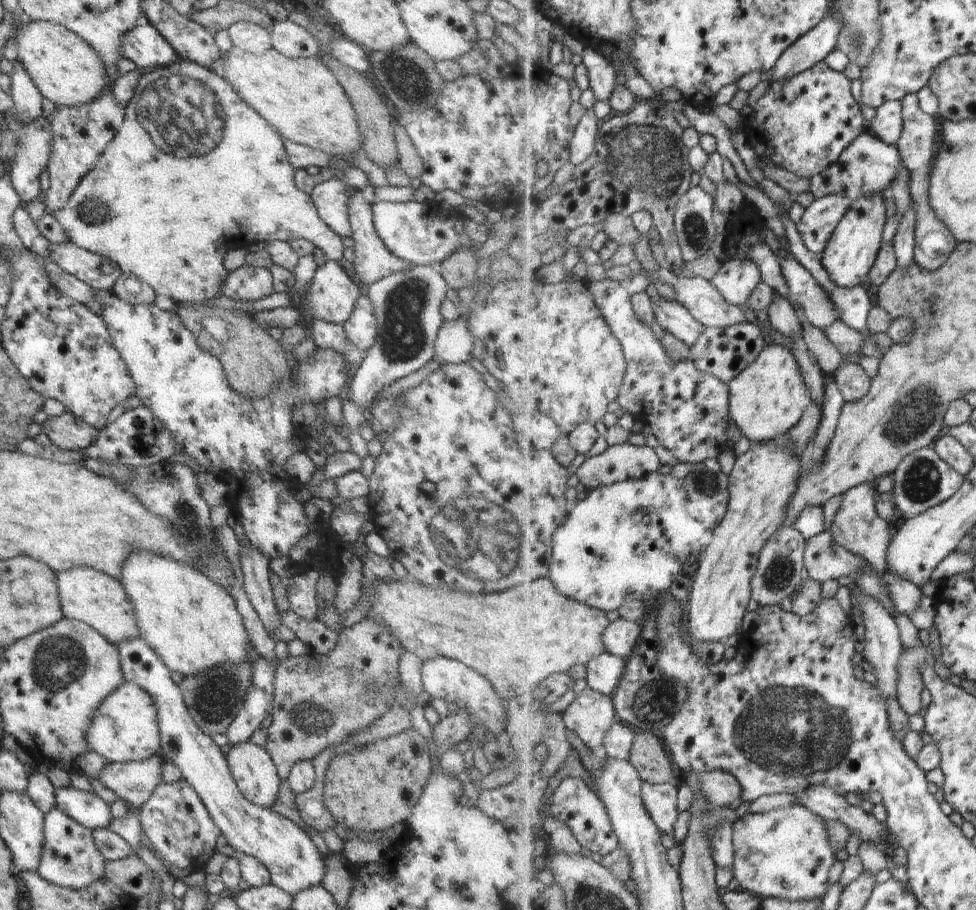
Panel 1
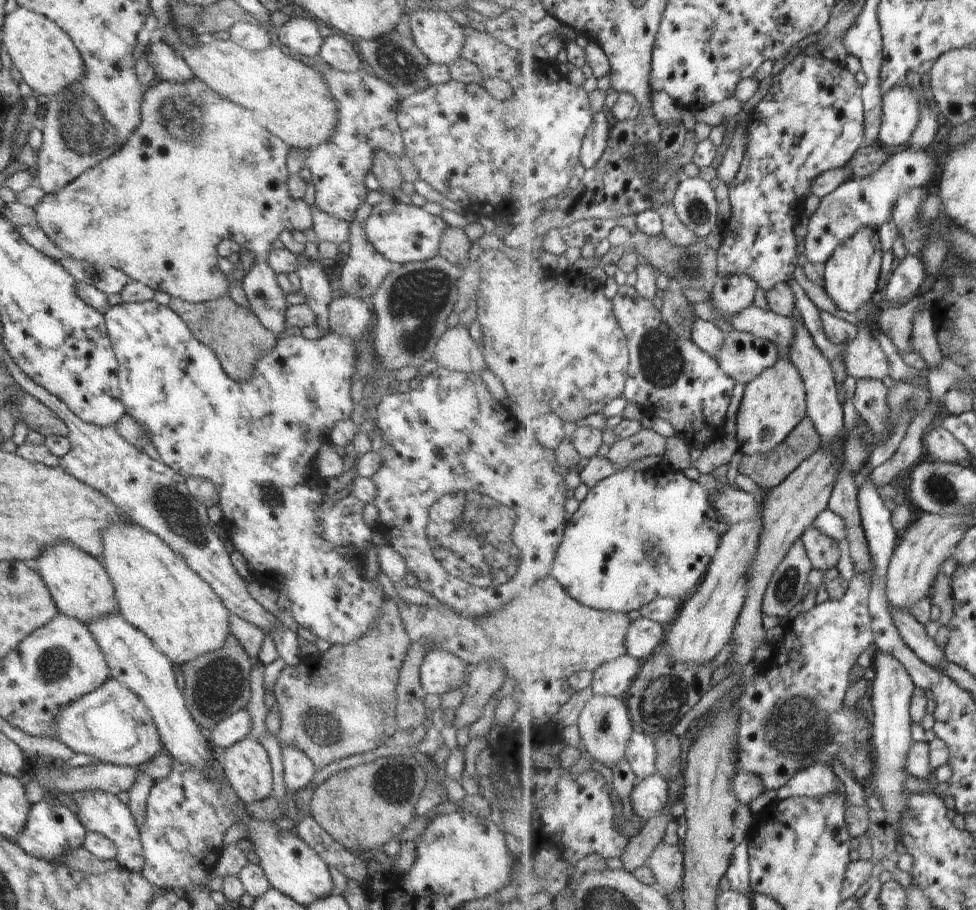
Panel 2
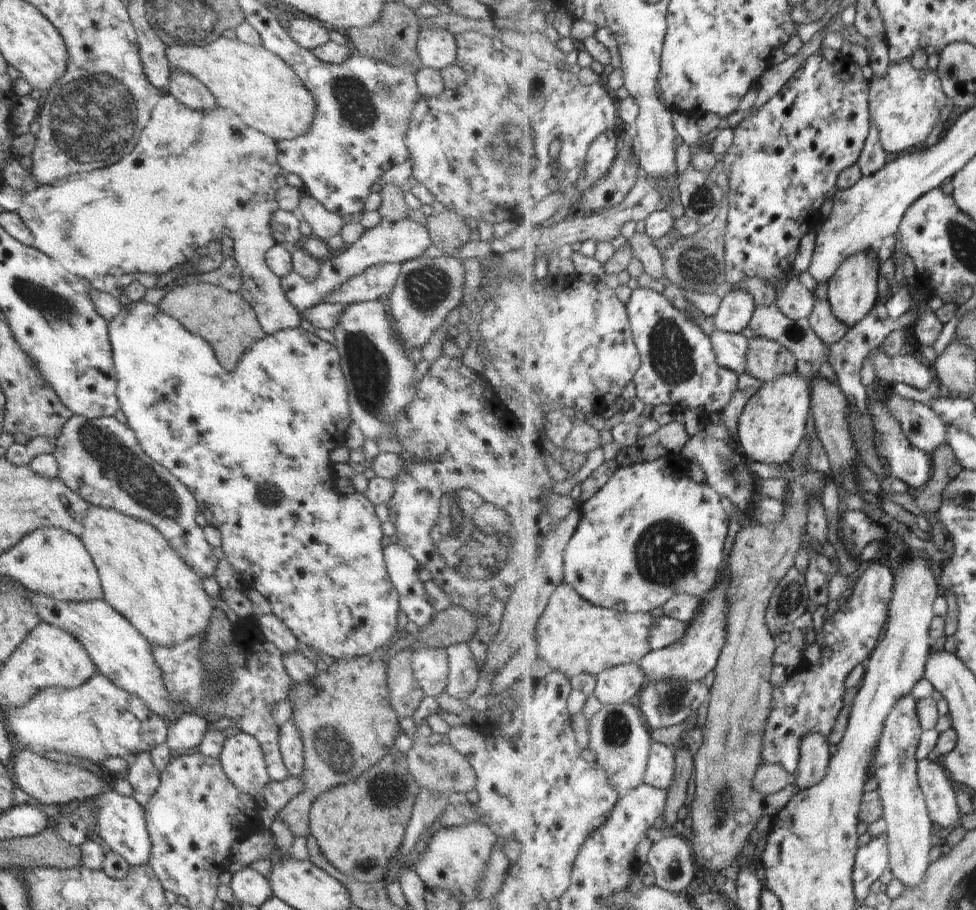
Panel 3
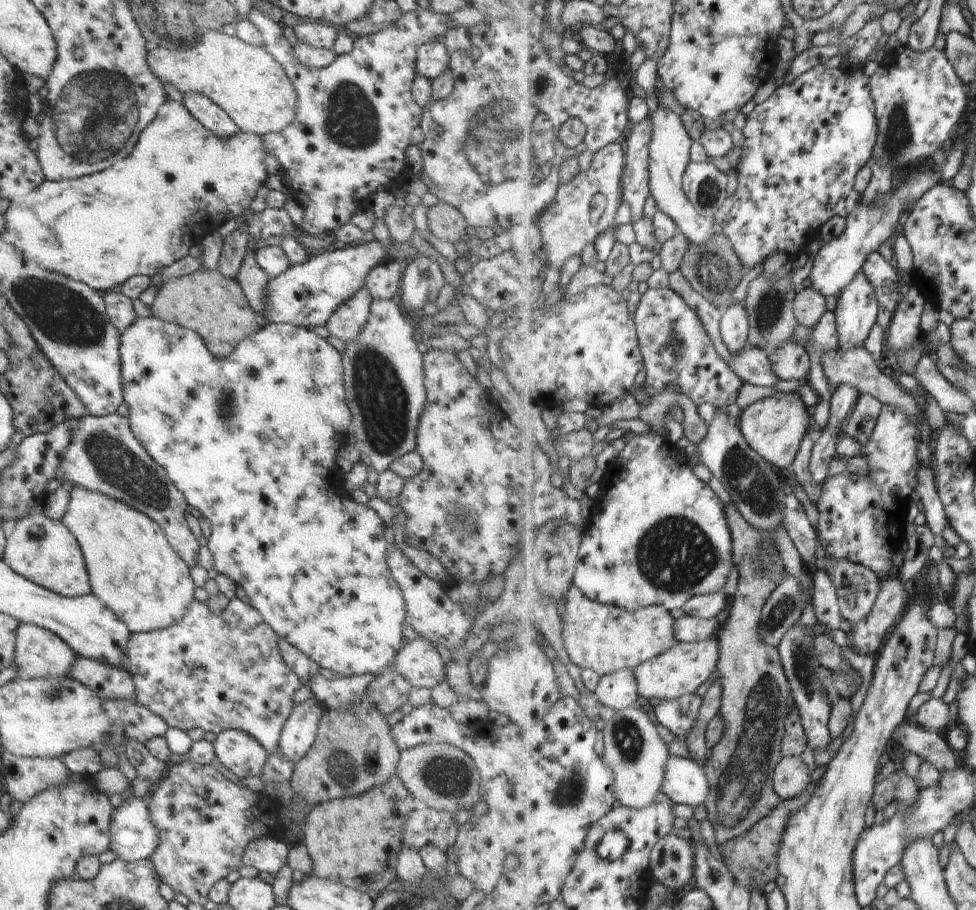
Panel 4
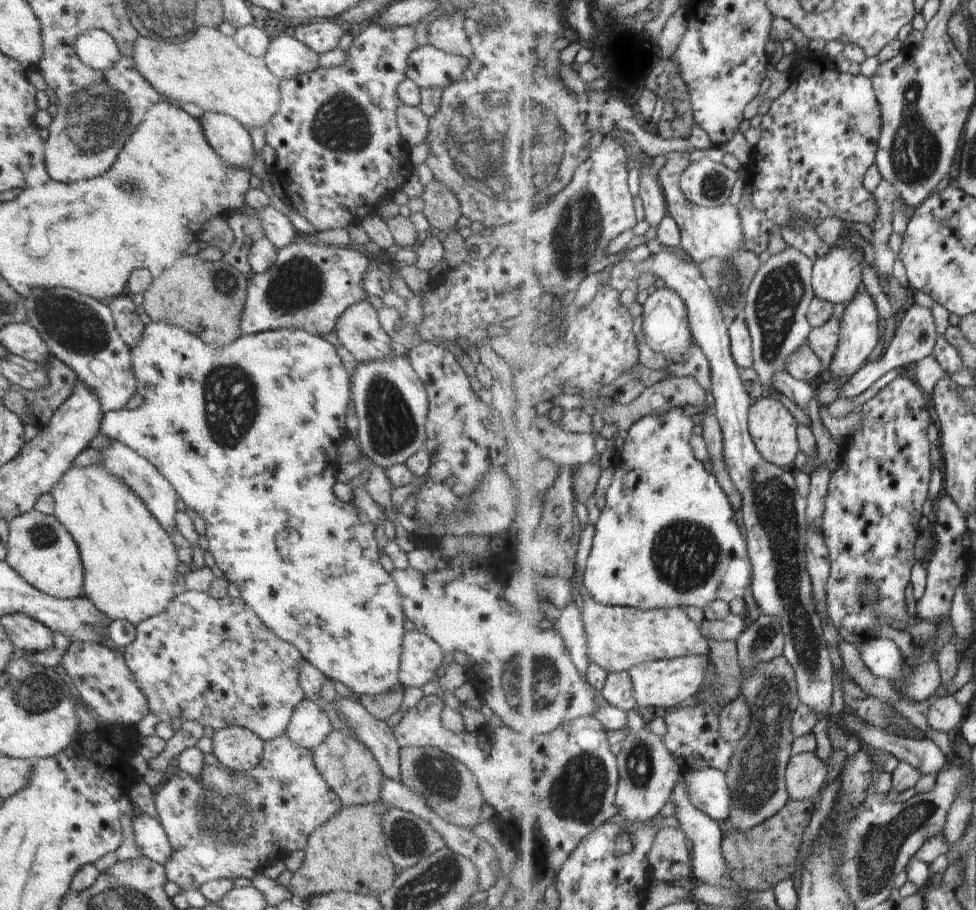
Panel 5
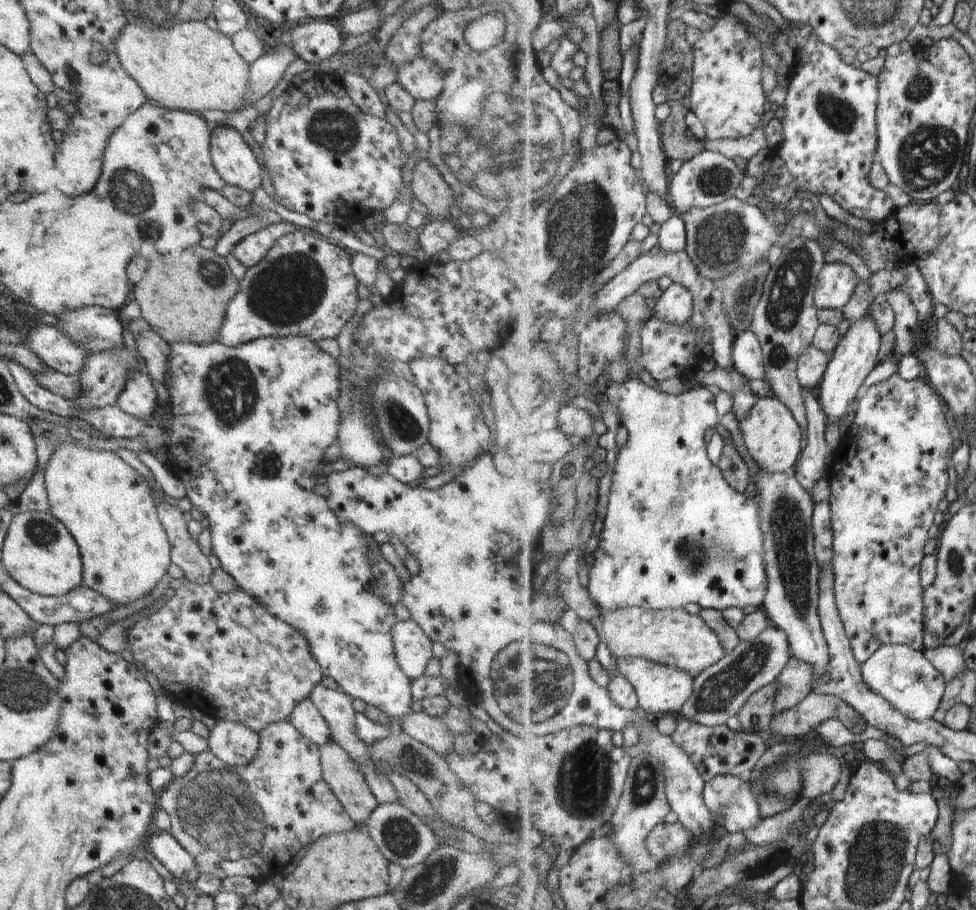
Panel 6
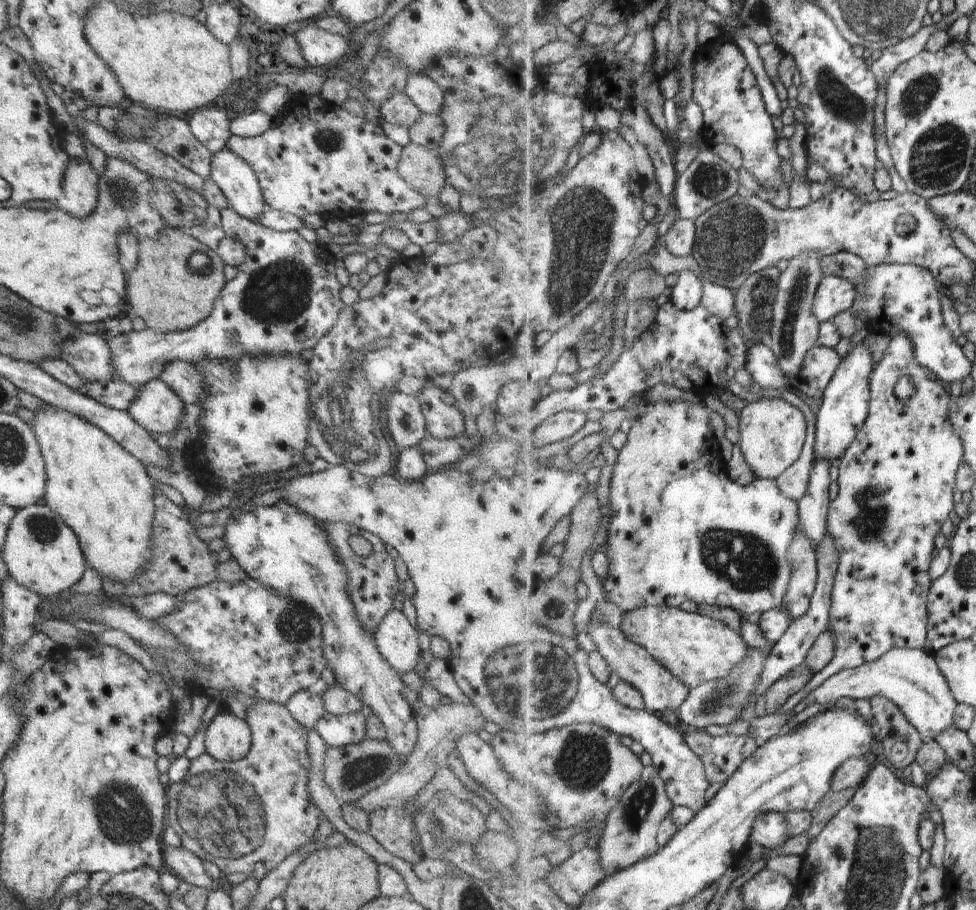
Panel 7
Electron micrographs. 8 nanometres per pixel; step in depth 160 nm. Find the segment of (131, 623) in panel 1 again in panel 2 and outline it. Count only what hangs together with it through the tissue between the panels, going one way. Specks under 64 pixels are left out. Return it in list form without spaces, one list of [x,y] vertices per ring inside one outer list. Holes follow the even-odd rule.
[[[61,541],[45,548],[40,557],[24,562],[40,575],[63,615],[91,623],[112,613],[119,614],[115,590],[103,563],[78,547]]]

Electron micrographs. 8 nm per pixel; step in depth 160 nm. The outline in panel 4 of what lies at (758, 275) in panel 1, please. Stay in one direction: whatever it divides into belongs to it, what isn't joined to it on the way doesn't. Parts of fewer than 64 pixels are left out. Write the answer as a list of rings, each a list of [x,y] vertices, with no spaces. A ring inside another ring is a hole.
[[[736,302],[723,311],[721,335],[733,356],[736,356],[749,343],[751,320],[744,302]]]

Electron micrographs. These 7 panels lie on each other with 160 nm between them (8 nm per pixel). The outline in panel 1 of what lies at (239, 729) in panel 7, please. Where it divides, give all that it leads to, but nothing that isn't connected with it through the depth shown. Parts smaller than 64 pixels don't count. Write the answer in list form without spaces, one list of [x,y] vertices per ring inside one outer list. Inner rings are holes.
[[[250,741],[231,745],[227,765],[242,796],[256,806],[271,809],[281,778],[263,747]]]

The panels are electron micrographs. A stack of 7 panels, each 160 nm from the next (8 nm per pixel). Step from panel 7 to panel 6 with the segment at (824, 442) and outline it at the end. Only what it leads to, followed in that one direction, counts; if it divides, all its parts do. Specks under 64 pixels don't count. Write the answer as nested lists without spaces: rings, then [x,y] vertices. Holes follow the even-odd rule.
[[[869,315],[863,321],[851,324],[851,329],[833,354],[832,363],[821,386],[822,394],[820,400],[829,416],[829,422],[836,422],[840,425],[840,421],[846,419],[848,410],[857,397],[858,390],[865,386],[872,372],[879,367],[879,355],[882,347],[883,335],[880,333],[878,324],[872,316]]]

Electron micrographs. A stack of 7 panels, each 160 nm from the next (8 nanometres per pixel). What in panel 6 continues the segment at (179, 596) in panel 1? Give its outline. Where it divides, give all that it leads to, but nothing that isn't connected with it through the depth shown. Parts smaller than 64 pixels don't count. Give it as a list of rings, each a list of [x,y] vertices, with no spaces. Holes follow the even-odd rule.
[[[62,442],[50,456],[44,470],[44,486],[50,503],[48,513],[64,524],[79,547],[83,586],[102,594],[118,607],[148,596],[168,572],[172,562],[170,542],[158,519],[156,500],[146,478],[115,452]]]

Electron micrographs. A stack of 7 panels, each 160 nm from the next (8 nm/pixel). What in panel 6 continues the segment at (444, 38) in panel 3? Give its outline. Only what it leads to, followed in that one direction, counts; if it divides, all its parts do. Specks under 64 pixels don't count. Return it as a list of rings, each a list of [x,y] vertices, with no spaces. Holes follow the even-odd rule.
[[[420,55],[398,70],[396,81],[415,102],[436,102],[444,89],[444,76],[432,62]]]

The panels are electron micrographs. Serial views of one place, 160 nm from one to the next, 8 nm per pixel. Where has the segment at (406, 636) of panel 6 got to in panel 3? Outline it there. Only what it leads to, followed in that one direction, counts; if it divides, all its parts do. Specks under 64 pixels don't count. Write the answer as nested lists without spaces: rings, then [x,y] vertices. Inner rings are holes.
[[[416,648],[411,656],[411,665],[425,696],[436,698],[445,692],[449,662],[444,648]]]

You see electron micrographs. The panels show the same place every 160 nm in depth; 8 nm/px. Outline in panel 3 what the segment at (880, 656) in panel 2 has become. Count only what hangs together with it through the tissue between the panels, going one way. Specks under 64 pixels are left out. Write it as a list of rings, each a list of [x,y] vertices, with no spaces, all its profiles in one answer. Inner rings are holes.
[[[913,695],[904,696],[900,704],[888,716],[883,739],[876,754],[873,776],[879,783],[887,823],[886,835],[892,846],[891,866],[894,876],[902,880],[907,888],[916,888],[926,882],[932,868],[930,857],[934,848],[934,826],[927,797],[919,780],[919,761],[916,758],[922,733],[924,732],[918,711],[918,701]]]

